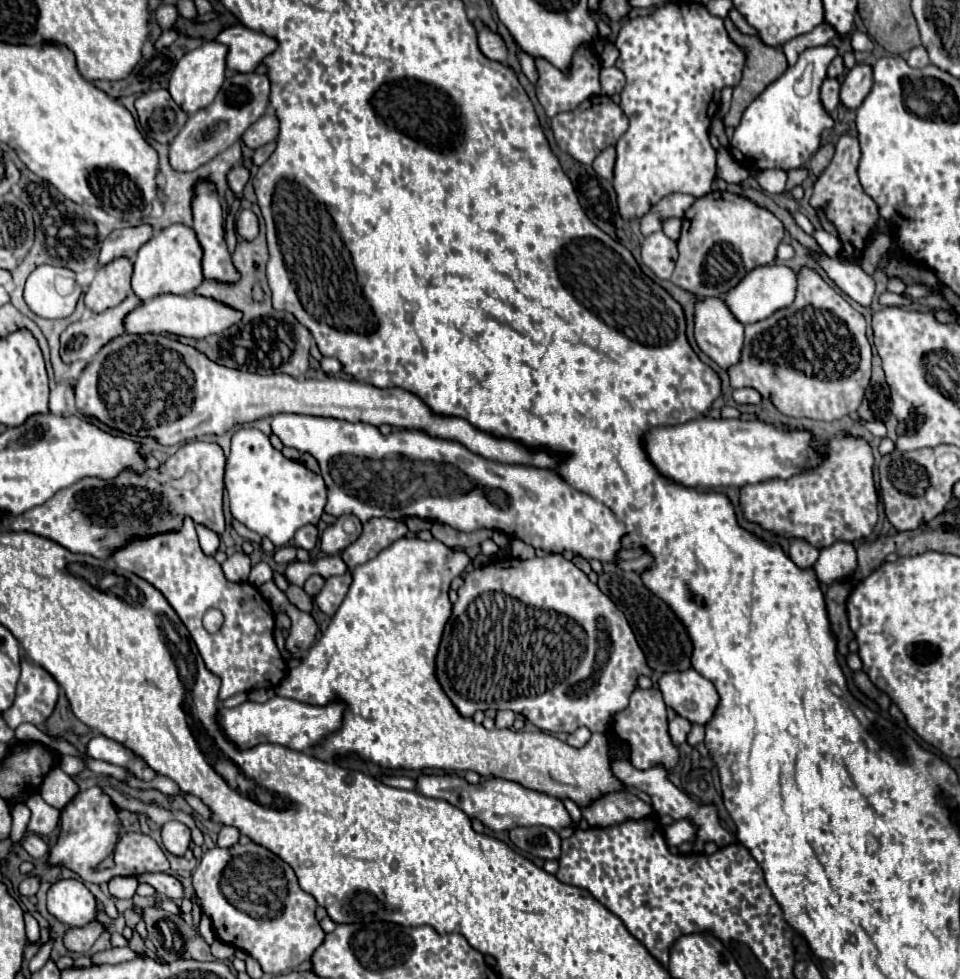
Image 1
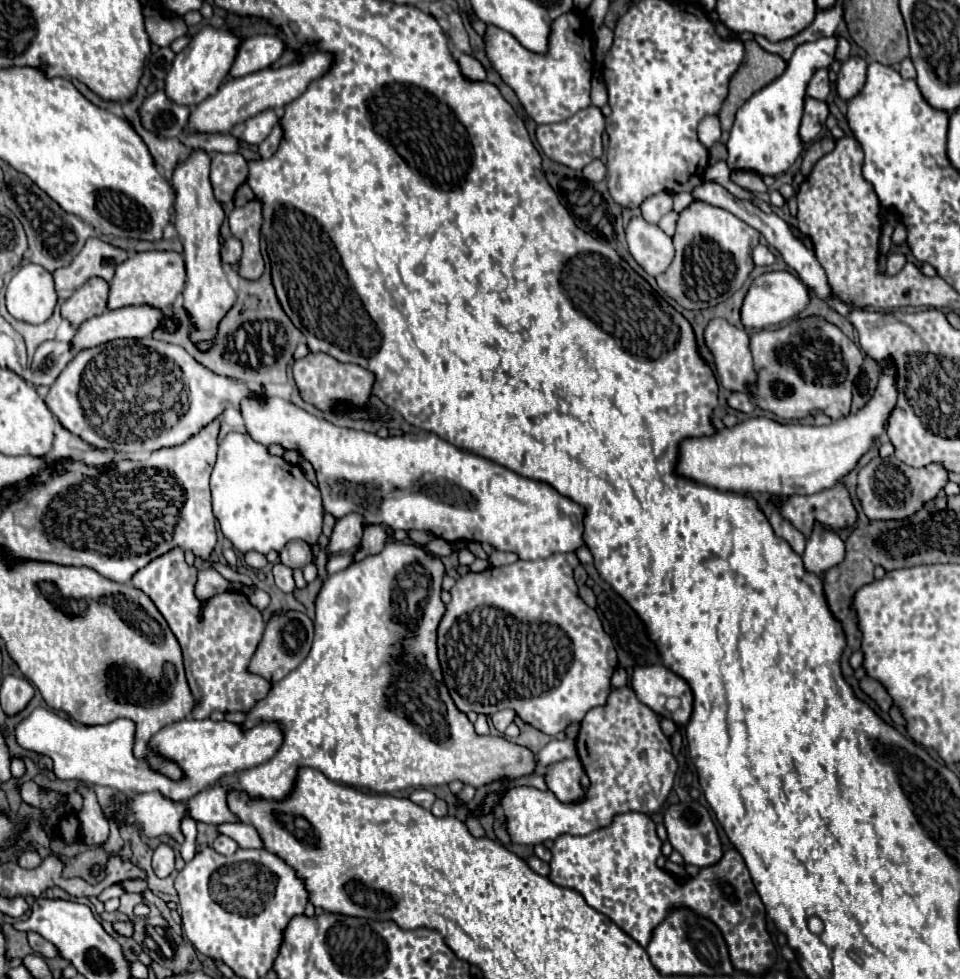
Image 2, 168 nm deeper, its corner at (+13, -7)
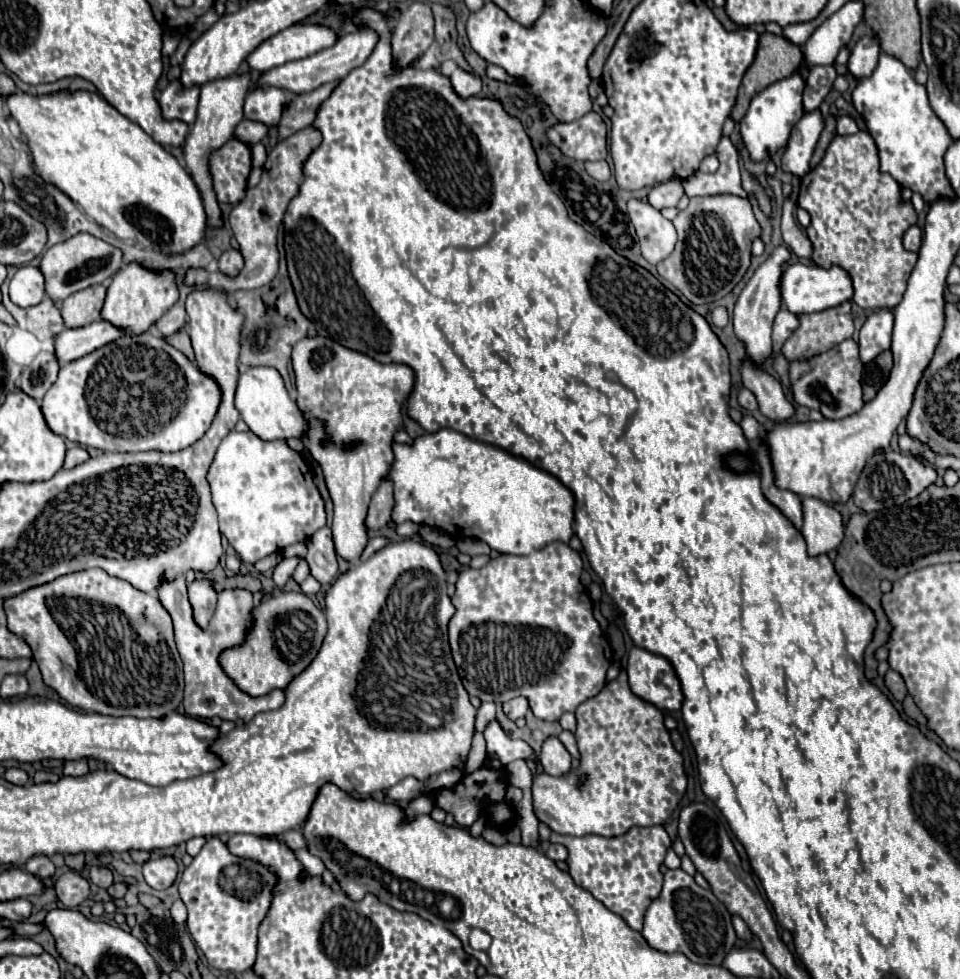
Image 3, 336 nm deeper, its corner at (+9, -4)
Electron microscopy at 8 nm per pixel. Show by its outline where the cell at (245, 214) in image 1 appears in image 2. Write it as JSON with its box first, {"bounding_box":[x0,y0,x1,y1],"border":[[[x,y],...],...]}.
{"bounding_box":[221,236,243,264],"border":[[[229,236],[221,248],[221,260],[225,264],[237,264],[241,258],[241,250],[243,250],[241,240],[237,240],[235,236]]]}

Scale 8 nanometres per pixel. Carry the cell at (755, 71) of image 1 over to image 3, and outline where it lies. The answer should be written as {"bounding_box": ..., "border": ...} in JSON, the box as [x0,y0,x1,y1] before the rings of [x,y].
{"bounding_box":[731,33,803,123],"border":[[[763,33],[761,39],[759,39],[759,49],[757,49],[755,61],[753,61],[753,65],[747,69],[747,73],[745,73],[745,77],[743,77],[743,83],[741,83],[741,87],[739,87],[739,97],[737,97],[737,105],[733,107],[731,119],[733,119],[735,123],[739,123],[739,121],[745,117],[751,99],[753,99],[761,89],[769,87],[771,83],[793,75],[793,73],[799,69],[801,61],[803,61],[803,51],[801,51],[799,45],[793,45],[791,41],[785,41],[785,37],[781,37],[781,35]]]}

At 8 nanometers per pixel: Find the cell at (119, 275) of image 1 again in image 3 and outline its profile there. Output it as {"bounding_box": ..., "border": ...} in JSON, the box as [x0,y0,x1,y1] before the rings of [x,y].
{"bounding_box":[61,285,105,329],"border":[[[91,285],[89,289],[69,295],[61,305],[61,317],[65,321],[65,327],[75,329],[97,321],[103,301],[105,301],[103,285]]]}

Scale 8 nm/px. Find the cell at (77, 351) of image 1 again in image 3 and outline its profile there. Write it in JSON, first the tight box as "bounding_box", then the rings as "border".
{"bounding_box":[21,353,59,403],"border":[[[39,353],[33,363],[31,363],[31,379],[29,381],[21,381],[21,389],[23,393],[27,393],[29,397],[33,397],[37,403],[43,399],[43,395],[47,393],[47,389],[55,383],[59,373],[59,363],[55,359],[53,353]]]}

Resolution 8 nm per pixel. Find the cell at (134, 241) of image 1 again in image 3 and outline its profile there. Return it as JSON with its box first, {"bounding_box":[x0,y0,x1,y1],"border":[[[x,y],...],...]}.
{"bounding_box":[39,233,123,305],"border":[[[77,233],[77,237],[69,237],[69,241],[49,247],[39,263],[39,269],[45,277],[45,293],[55,305],[81,289],[103,283],[107,277],[117,273],[117,267],[123,267],[121,251],[89,233]]]}

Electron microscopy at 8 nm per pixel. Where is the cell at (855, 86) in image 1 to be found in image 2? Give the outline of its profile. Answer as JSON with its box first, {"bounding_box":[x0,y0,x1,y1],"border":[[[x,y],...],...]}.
{"bounding_box":[837,56,867,100],"border":[[[851,56],[841,64],[837,76],[837,94],[841,100],[851,100],[857,92],[861,92],[865,84],[865,70],[867,70],[867,62],[863,58]]]}

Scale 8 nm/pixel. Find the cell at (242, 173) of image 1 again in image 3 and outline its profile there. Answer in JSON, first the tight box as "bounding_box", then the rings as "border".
{"bounding_box":[209,137,251,205],"border":[[[231,137],[209,155],[209,173],[219,203],[235,205],[245,197],[251,171],[251,147]]]}

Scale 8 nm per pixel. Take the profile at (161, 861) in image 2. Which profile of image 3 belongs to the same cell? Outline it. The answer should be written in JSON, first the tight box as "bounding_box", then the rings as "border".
{"bounding_box":[143,857,179,891],"border":[[[159,857],[159,859],[151,859],[143,863],[143,877],[147,885],[157,891],[171,887],[173,881],[177,879],[177,871],[179,869],[173,857]]]}

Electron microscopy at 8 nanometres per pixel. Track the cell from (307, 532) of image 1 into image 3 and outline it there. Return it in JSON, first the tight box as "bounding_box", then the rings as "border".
{"bounding_box":[273,557,299,587],"border":[[[299,557],[283,558],[283,561],[273,571],[273,581],[279,587],[283,587],[287,583],[287,579],[291,577],[293,569],[297,567],[297,563],[299,563]]]}

